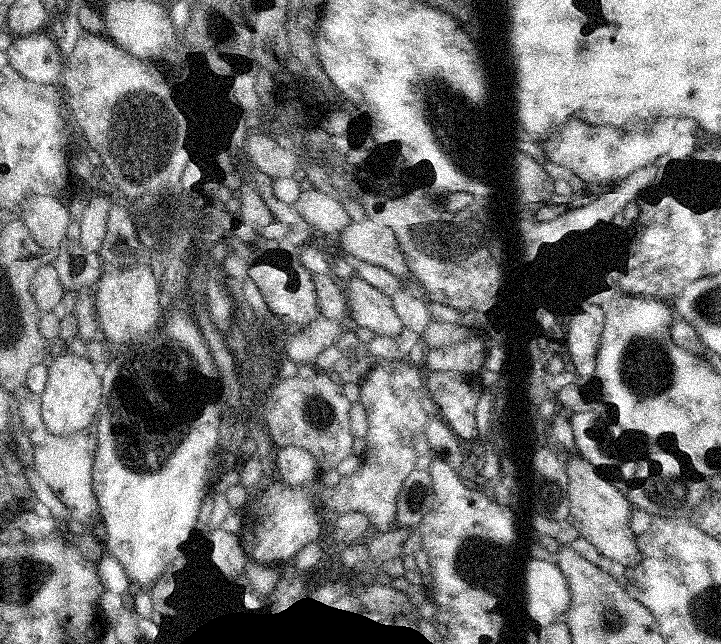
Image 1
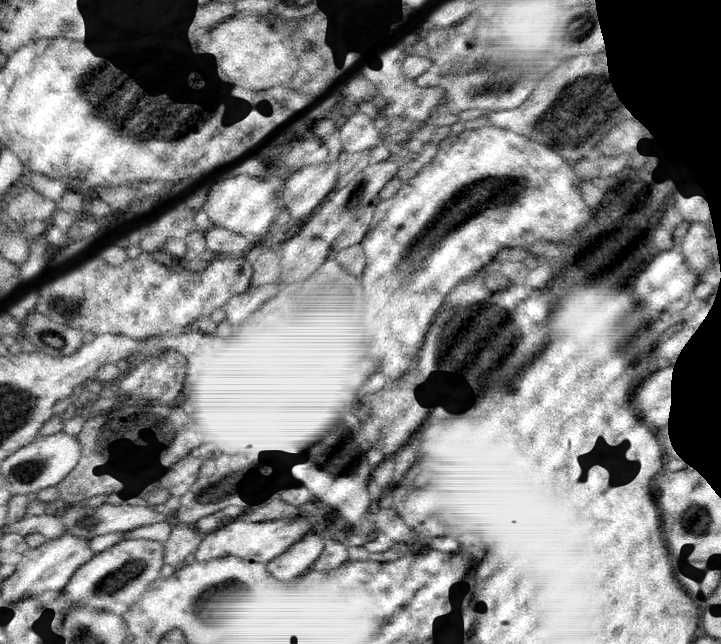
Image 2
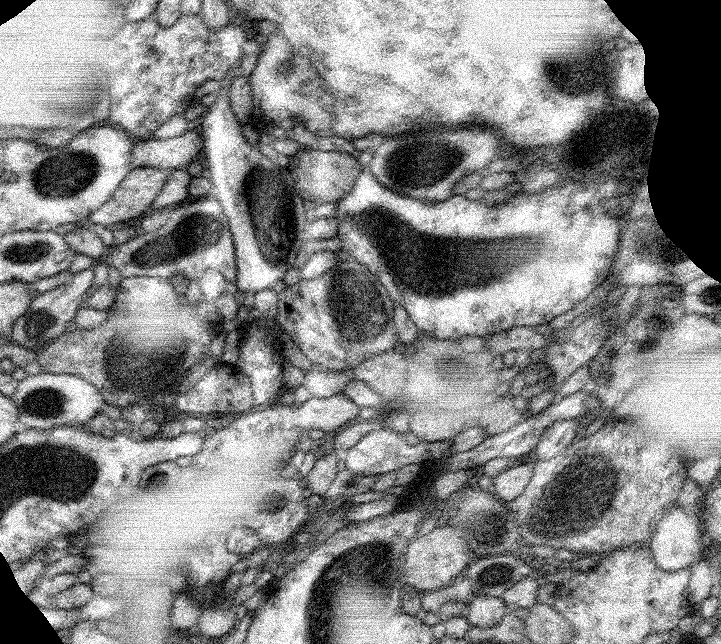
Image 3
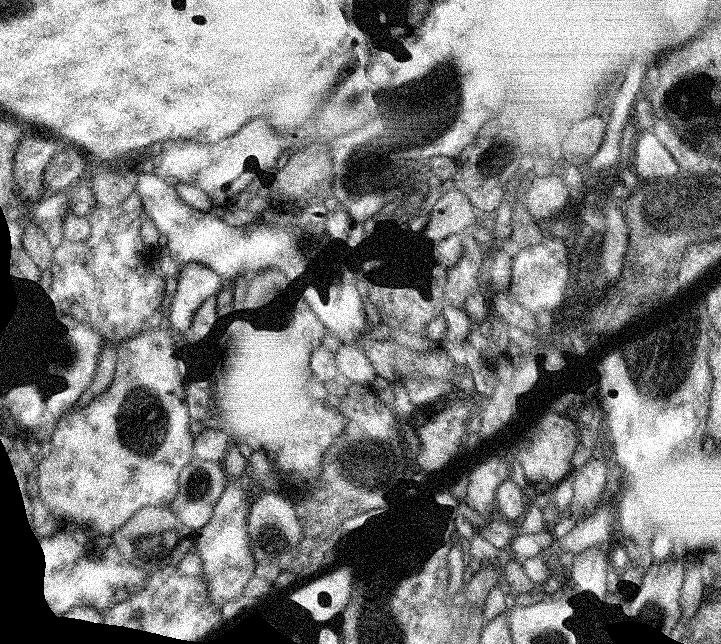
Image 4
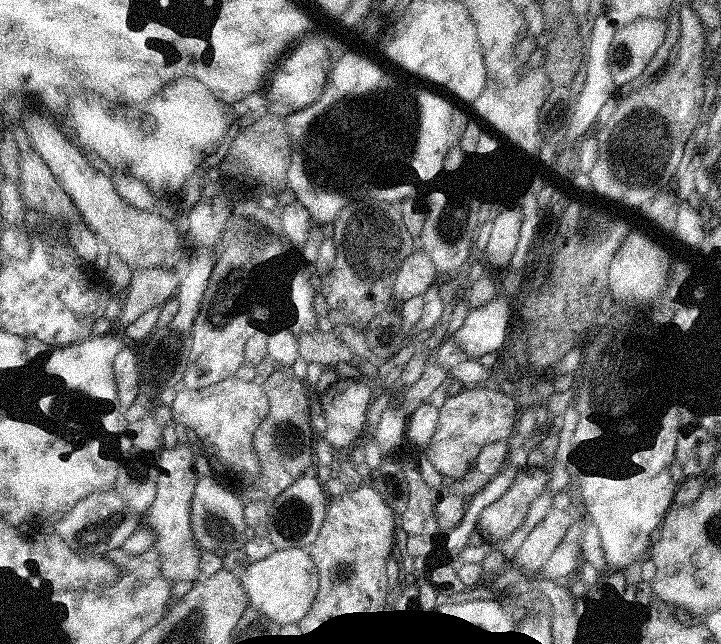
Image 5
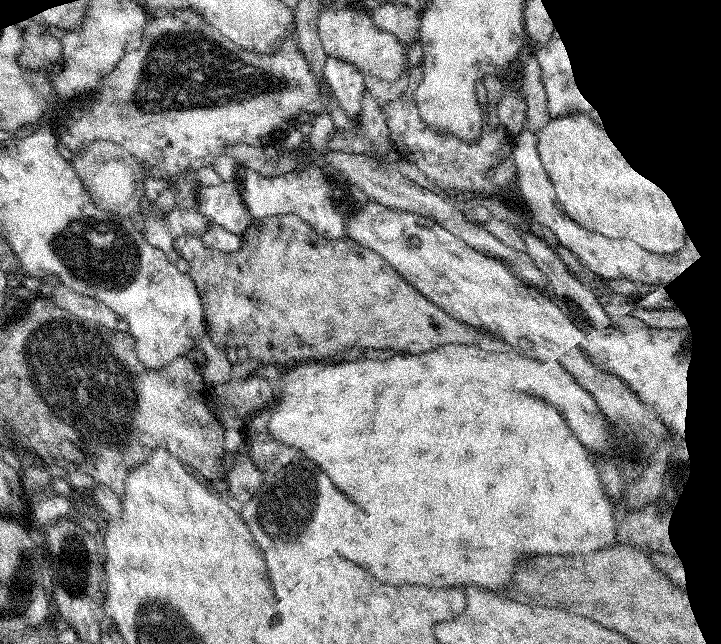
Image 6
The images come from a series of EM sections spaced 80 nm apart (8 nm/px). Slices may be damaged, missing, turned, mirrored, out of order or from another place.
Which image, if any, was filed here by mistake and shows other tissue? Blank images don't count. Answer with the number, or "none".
6

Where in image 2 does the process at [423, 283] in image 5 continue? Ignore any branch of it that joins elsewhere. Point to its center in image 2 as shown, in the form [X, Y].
[301, 258]

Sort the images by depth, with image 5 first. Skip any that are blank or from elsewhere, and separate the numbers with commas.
5, 4, 1, 3, 2

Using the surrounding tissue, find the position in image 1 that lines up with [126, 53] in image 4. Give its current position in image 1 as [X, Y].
[713, 26]

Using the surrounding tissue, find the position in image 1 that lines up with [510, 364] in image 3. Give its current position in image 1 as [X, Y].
[327, 130]

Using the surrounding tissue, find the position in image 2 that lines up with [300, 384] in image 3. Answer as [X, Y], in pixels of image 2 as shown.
[218, 321]

